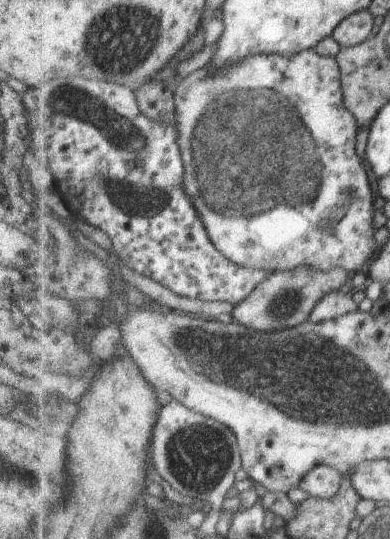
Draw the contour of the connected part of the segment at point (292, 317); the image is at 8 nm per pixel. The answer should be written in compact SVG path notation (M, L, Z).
M342 267L322 272L315 268L297 268L284 272L273 272L261 282L250 296L238 303L231 311L233 322L243 324L259 332L277 332L295 328L311 319L317 303L331 292L339 292L343 285L350 283L351 273Z

